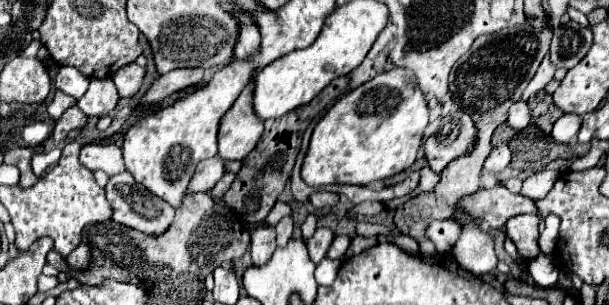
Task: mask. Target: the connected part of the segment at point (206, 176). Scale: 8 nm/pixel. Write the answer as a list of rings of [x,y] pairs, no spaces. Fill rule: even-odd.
[[[213,157],[207,161],[201,161],[199,167],[195,169],[195,175],[187,187],[187,195],[195,195],[195,193],[207,193],[209,189],[213,189],[213,185],[221,179],[223,175],[223,159]]]

